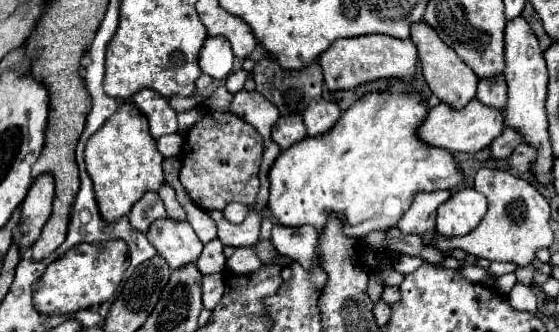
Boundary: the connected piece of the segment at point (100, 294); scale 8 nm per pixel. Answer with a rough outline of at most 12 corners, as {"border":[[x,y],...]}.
{"border":[[125,240],[73,246],[35,282],[41,314],[75,314],[115,294]]}

